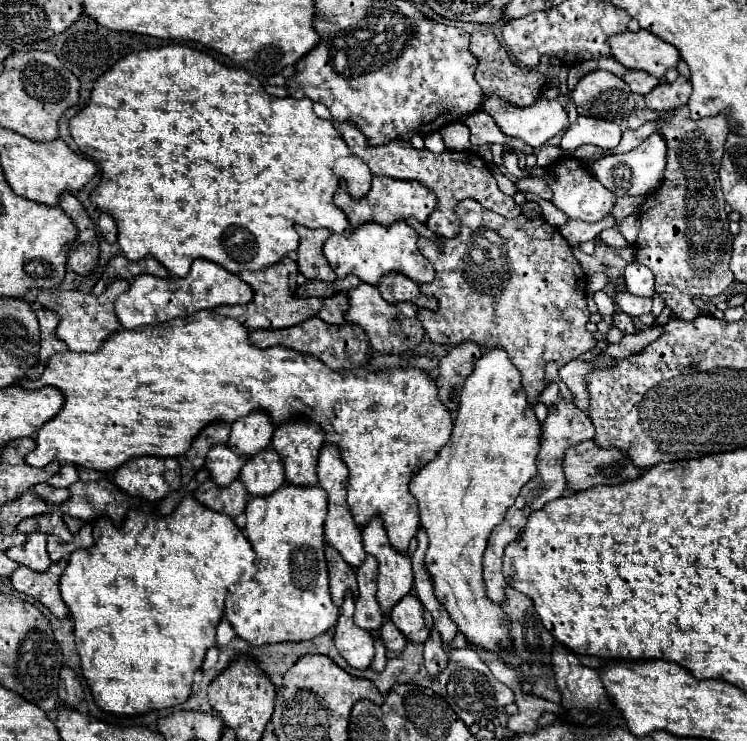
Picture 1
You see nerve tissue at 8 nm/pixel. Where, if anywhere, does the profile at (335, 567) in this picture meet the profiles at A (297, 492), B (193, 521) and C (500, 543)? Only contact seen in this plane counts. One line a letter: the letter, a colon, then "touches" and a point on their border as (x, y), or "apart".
A: touches (328, 578)
B: apart
C: apart

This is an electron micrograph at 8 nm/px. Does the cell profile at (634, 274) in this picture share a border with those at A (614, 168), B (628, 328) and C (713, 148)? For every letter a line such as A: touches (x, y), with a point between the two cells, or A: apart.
A: apart
B: apart
C: touches (650, 270)

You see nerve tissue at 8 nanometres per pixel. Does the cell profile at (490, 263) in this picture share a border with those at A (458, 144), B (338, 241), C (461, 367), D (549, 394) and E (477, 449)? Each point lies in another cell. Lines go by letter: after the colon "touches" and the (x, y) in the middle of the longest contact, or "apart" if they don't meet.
A: apart
B: touches (428, 260)
C: touches (470, 341)
D: touches (540, 393)
E: touches (516, 368)

